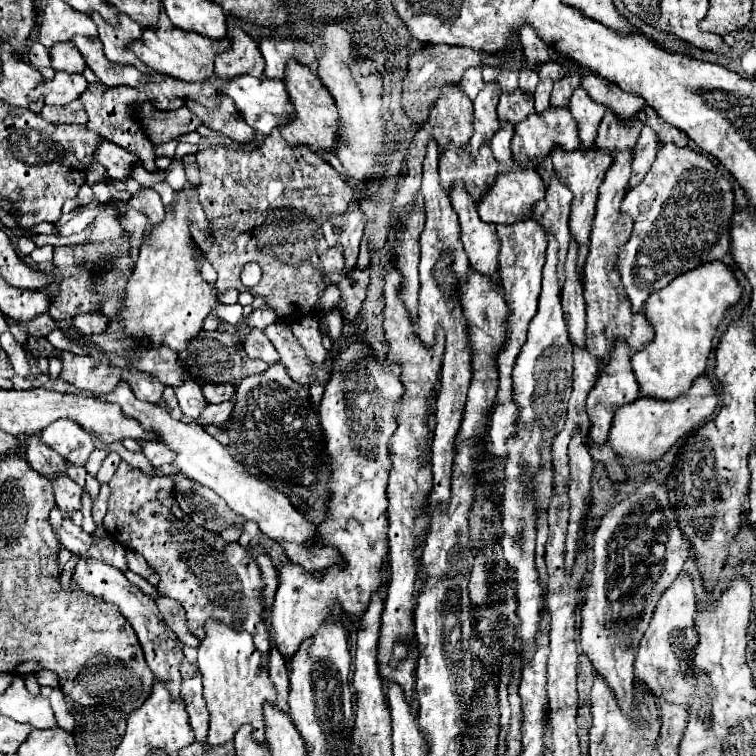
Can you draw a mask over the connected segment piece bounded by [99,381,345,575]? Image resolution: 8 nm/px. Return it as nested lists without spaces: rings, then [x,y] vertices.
[[[123,381],[113,393],[107,395],[99,395],[99,399],[103,401],[113,401],[119,403],[123,413],[127,417],[137,419],[145,429],[155,429],[161,435],[161,441],[165,445],[169,445],[175,453],[175,467],[187,475],[189,479],[213,489],[221,499],[225,499],[225,503],[239,515],[247,517],[249,521],[255,521],[257,527],[261,529],[261,533],[265,533],[271,541],[279,543],[283,553],[287,555],[289,561],[301,565],[305,571],[317,575],[323,573],[331,567],[345,567],[345,561],[341,559],[341,555],[331,549],[329,545],[321,545],[317,543],[317,525],[311,523],[309,519],[305,519],[287,499],[287,495],[283,495],[281,491],[277,491],[275,487],[271,487],[267,481],[251,475],[239,461],[235,461],[229,451],[215,441],[209,433],[205,433],[205,429],[197,423],[183,423],[183,421],[175,421],[169,417],[169,413],[165,409],[161,409],[155,403],[149,401],[139,401],[131,387]]]

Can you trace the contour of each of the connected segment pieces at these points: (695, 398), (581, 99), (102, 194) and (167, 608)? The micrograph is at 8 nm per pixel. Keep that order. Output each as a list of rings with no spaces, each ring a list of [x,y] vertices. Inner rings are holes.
[[[707,375],[697,377],[691,389],[673,401],[657,401],[649,397],[639,397],[633,403],[617,409],[611,435],[609,435],[609,447],[615,449],[625,461],[631,461],[631,459],[655,461],[661,455],[665,455],[679,437],[691,433],[693,427],[699,427],[699,423],[715,411],[717,403],[719,403],[717,391]]]
[[[577,89],[569,101],[569,111],[573,115],[573,119],[577,121],[577,129],[579,129],[579,139],[581,139],[581,147],[589,149],[589,145],[595,143],[597,137],[597,125],[601,123],[601,117],[605,115],[605,105],[597,105],[587,93],[585,89]]]
[[[96,183],[91,186],[91,189],[93,190],[100,203],[103,203],[105,207],[108,205],[113,205],[113,203],[111,203],[111,199],[113,199],[113,197],[108,187],[104,183]]]
[[[159,597],[157,599],[157,607],[163,615],[163,621],[175,631],[175,635],[179,637],[181,643],[189,645],[189,647],[197,647],[201,641],[191,633],[191,629],[187,627],[187,617],[185,617],[185,609],[181,607],[181,603],[169,599],[169,597]]]

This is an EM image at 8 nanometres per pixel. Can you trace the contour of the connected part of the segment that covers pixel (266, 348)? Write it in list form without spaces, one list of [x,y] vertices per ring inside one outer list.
[[[253,329],[249,333],[243,349],[249,355],[249,359],[261,359],[267,365],[273,365],[279,361],[279,353],[273,349],[271,341],[265,337],[265,333],[261,329]]]

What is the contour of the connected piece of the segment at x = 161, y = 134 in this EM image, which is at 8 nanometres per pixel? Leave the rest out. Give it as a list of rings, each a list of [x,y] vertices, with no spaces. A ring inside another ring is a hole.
[[[141,103],[139,113],[143,117],[147,137],[155,145],[163,145],[179,135],[191,133],[201,125],[201,119],[193,115],[187,107],[175,111],[155,111],[149,103]]]

